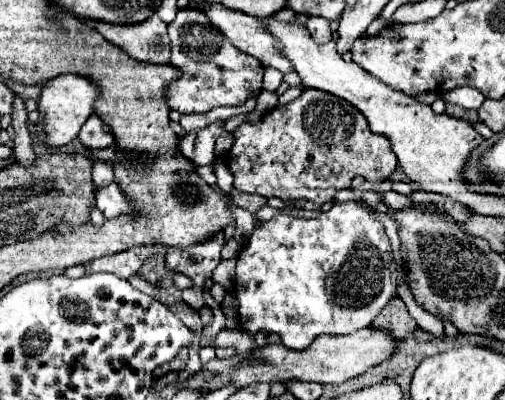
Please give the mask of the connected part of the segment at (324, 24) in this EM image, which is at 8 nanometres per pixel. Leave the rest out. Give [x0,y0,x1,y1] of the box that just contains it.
[306,16,332,44]

